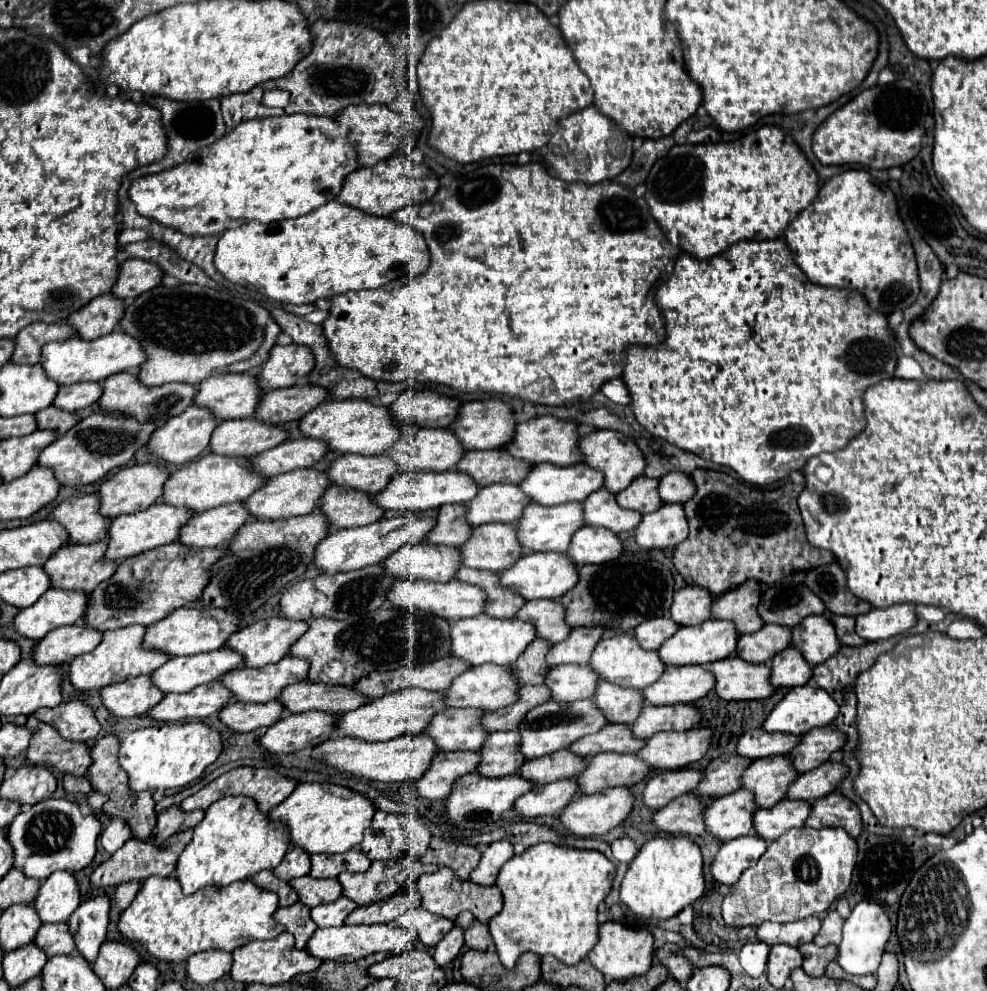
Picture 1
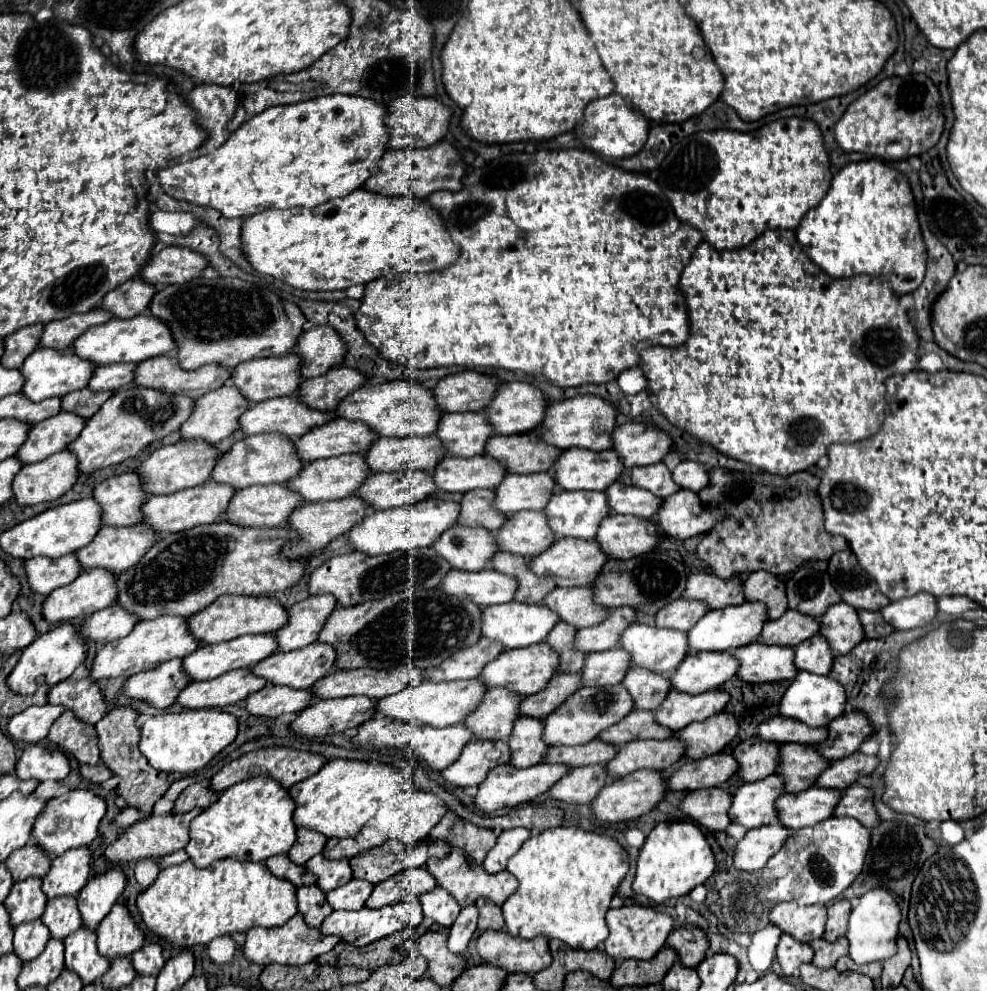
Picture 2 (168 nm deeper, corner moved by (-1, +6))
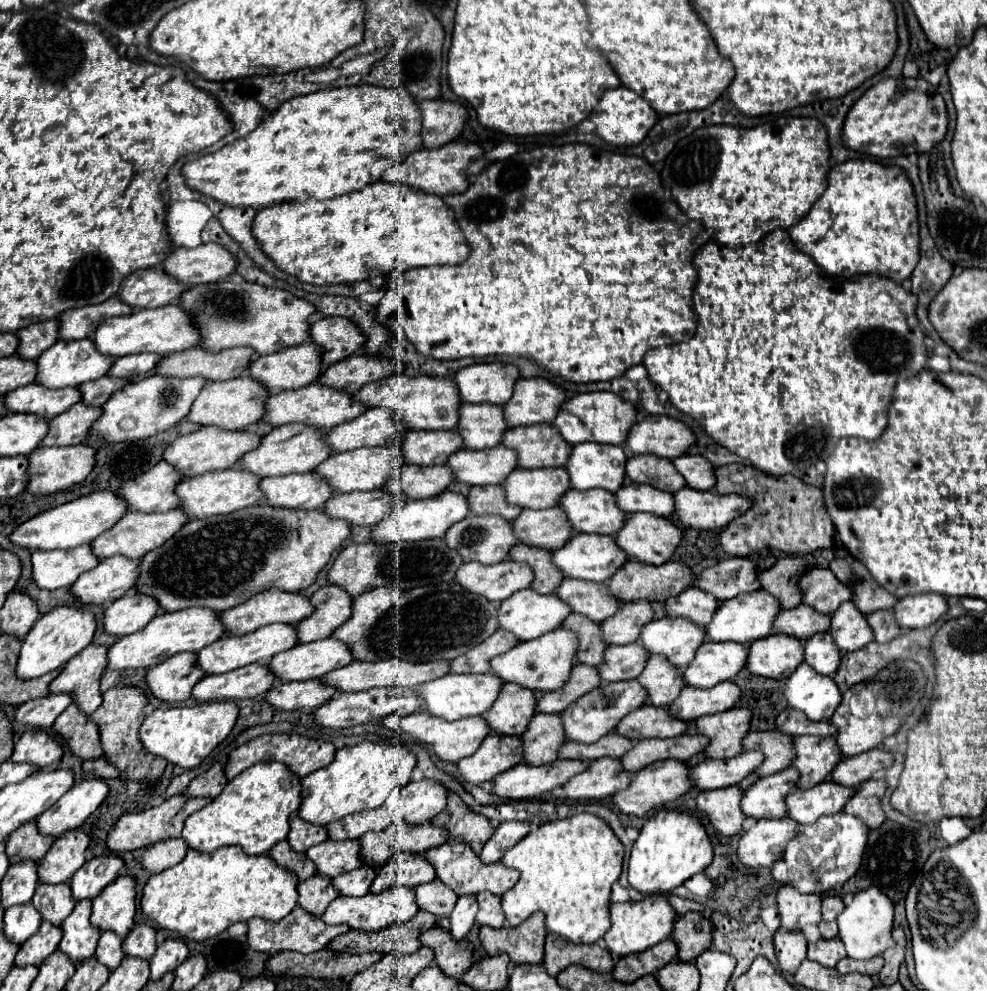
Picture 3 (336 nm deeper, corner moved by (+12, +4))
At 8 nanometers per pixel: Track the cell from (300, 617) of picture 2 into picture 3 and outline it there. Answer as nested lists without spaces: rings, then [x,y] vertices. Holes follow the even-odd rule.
[[[322,587],[312,595],[312,603],[316,611],[296,625],[300,643],[330,637],[342,623],[348,621],[348,617],[352,617],[352,597],[344,591],[344,587]]]

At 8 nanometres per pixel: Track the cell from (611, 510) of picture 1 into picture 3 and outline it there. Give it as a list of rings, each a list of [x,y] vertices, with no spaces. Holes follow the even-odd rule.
[[[624,485],[616,491],[616,499],[622,511],[626,513],[654,513],[662,517],[670,517],[676,511],[674,495],[668,491],[660,491],[652,485]]]

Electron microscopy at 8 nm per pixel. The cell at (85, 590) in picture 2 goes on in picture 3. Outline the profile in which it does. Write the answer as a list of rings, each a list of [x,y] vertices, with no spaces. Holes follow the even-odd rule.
[[[114,555],[100,561],[98,567],[82,573],[72,585],[72,593],[80,603],[102,605],[120,599],[128,593],[140,575],[140,561]]]

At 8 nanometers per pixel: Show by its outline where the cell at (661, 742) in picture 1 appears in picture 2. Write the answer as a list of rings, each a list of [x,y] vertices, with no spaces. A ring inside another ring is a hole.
[[[717,713],[705,721],[691,723],[673,737],[685,743],[687,759],[703,759],[721,753],[737,735],[737,719],[731,713]]]

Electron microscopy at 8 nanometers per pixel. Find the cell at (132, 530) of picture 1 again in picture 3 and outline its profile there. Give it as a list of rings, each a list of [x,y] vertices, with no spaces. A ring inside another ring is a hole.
[[[230,467],[220,471],[210,471],[198,477],[190,477],[178,485],[178,495],[182,499],[182,509],[188,513],[190,519],[204,519],[212,515],[224,515],[238,509],[246,509],[250,505],[256,505],[260,499],[264,499],[264,493],[260,489],[260,477],[252,471],[246,471],[242,467]]]

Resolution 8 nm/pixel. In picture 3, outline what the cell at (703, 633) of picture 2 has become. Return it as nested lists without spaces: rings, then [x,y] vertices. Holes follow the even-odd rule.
[[[752,591],[744,595],[736,595],[734,599],[722,601],[710,625],[706,625],[706,635],[712,641],[736,641],[736,643],[752,643],[756,639],[768,637],[772,633],[772,623],[780,613],[780,603],[768,591]]]

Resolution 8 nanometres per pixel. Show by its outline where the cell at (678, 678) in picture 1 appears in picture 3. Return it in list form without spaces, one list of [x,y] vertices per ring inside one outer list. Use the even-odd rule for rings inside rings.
[[[706,641],[694,661],[684,671],[686,685],[692,687],[714,687],[728,681],[744,669],[748,659],[748,645],[740,643],[712,643]]]

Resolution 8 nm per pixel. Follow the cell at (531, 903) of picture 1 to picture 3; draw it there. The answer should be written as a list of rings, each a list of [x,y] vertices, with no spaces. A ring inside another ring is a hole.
[[[578,813],[532,829],[502,857],[504,865],[520,871],[520,881],[514,885],[514,889],[502,895],[502,909],[506,913],[508,925],[516,927],[536,909],[542,909],[546,913],[548,931],[554,931],[570,939],[572,943],[596,943],[610,929],[610,913],[608,913],[610,893],[612,893],[612,883],[618,881],[620,877],[622,859],[624,859],[624,845],[614,835],[610,825],[598,815]]]

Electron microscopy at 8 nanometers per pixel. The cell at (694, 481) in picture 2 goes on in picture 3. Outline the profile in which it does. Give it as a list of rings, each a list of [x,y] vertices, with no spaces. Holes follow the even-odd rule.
[[[682,455],[672,461],[676,469],[684,475],[688,487],[708,491],[714,489],[716,485],[716,475],[714,475],[714,465],[704,459],[702,455]]]

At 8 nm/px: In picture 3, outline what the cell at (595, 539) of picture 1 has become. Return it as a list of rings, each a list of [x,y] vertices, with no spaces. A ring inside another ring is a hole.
[[[632,513],[620,533],[614,535],[620,549],[624,549],[630,559],[662,565],[672,559],[684,531],[666,517]]]

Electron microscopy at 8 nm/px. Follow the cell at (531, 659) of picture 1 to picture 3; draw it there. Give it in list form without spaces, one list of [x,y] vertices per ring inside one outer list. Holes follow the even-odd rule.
[[[572,613],[564,623],[562,629],[572,629],[578,633],[580,639],[580,651],[578,651],[578,661],[588,663],[588,665],[600,665],[604,661],[604,651],[608,643],[602,639],[600,625],[596,625],[592,619]]]

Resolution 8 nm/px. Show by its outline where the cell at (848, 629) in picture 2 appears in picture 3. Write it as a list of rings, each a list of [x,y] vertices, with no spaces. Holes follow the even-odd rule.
[[[846,601],[832,613],[830,633],[840,647],[840,651],[856,651],[874,641],[872,627],[866,621],[866,615],[860,613],[852,601]]]

